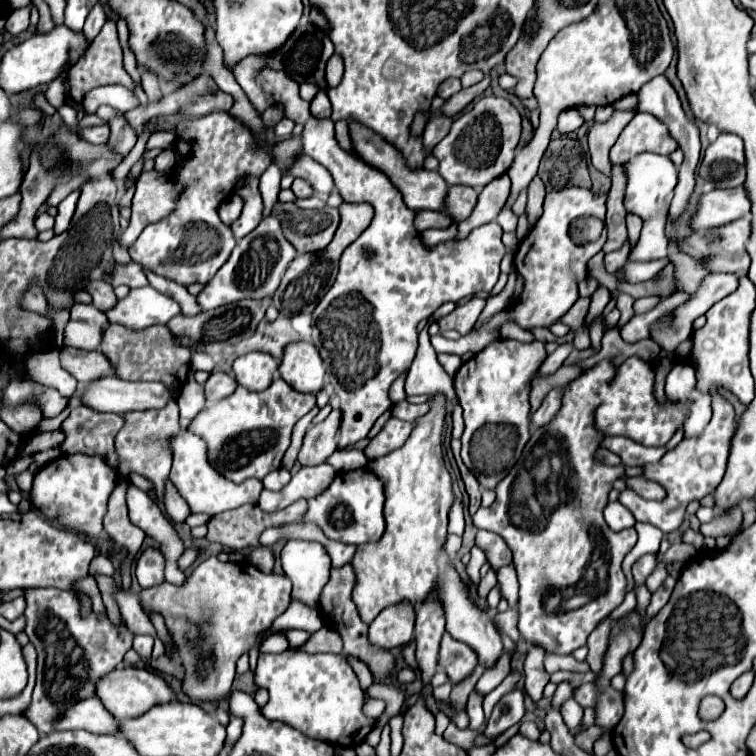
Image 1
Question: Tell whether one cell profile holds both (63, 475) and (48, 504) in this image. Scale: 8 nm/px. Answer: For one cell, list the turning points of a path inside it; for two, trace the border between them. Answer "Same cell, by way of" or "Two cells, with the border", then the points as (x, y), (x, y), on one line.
Same cell, by way of (47, 503)

